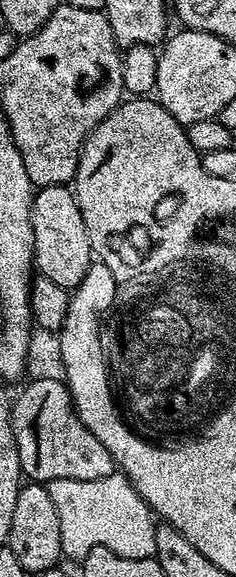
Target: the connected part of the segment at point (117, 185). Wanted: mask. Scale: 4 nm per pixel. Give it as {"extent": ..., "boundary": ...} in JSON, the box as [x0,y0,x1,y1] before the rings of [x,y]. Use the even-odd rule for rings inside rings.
{"extent":[71,98,213,258],"boundary":[[[129,98],[117,105],[99,126],[89,134],[81,148],[81,157],[77,163],[77,174],[71,181],[74,196],[77,197],[79,214],[83,214],[83,226],[87,226],[87,238],[94,253],[101,258],[109,258],[113,252],[112,236],[124,237],[133,227],[143,225],[149,216],[149,210],[155,209],[165,199],[181,195],[189,188],[189,196],[193,192],[209,192],[205,200],[213,204],[213,184],[205,188],[201,180],[201,172],[197,172],[197,162],[202,153],[195,150],[186,125],[180,124],[171,114],[167,114],[164,106],[153,98]]]}

